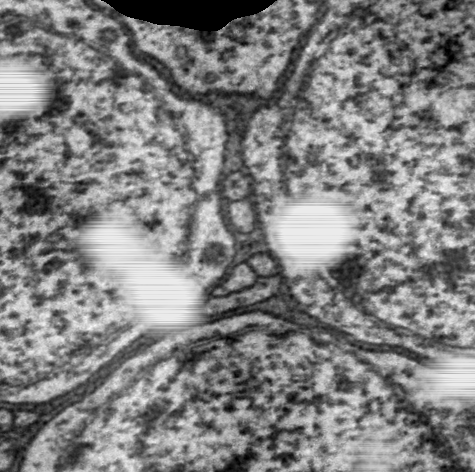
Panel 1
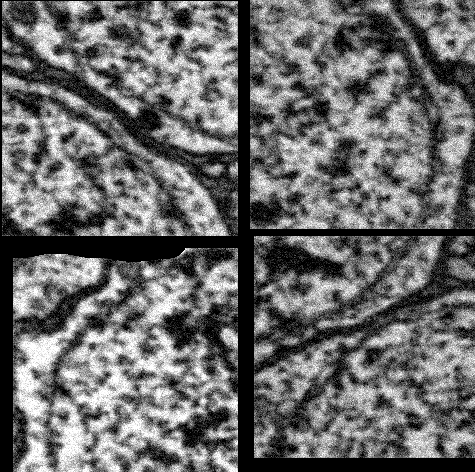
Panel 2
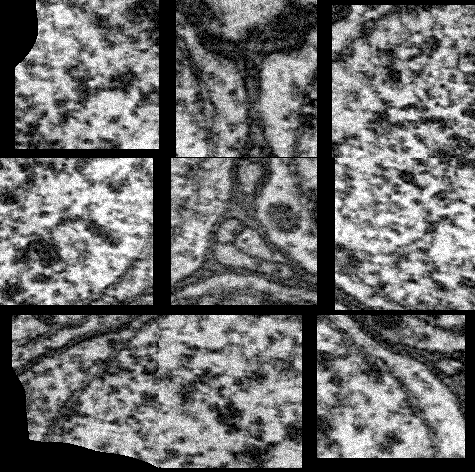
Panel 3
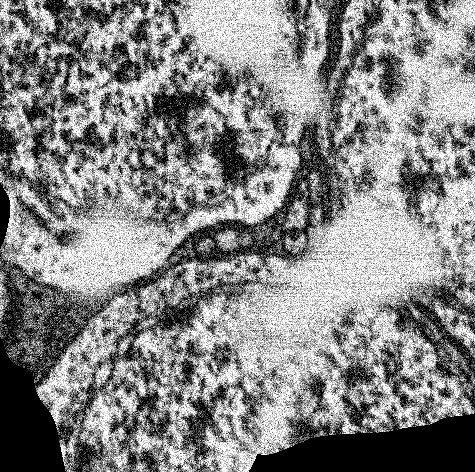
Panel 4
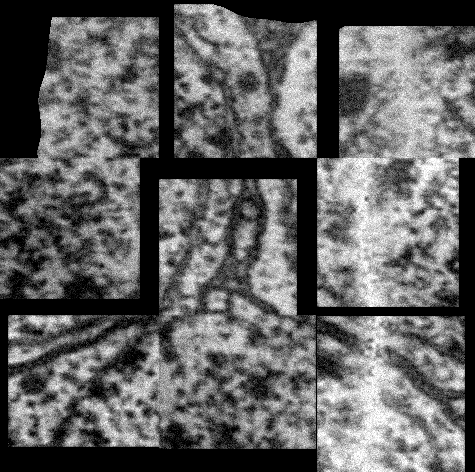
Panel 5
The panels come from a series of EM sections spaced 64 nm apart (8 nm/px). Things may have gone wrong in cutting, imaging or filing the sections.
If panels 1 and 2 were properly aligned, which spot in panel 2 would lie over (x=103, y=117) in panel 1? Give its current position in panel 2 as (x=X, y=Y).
(x=138, y=351)

